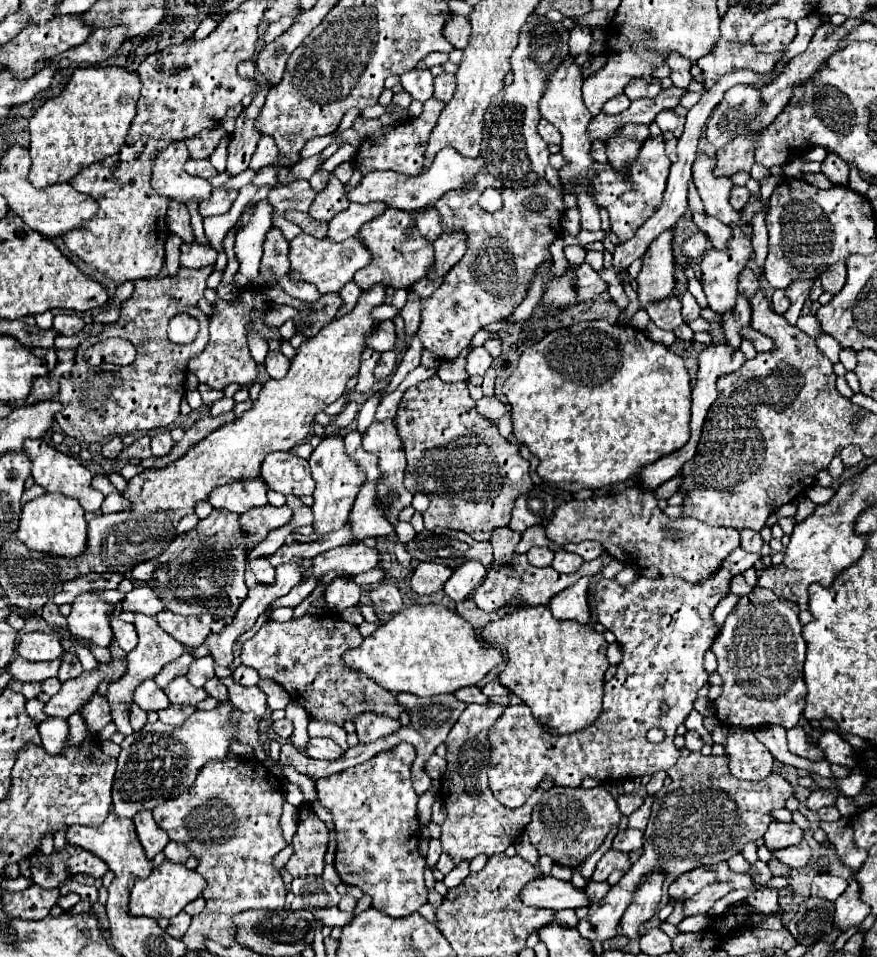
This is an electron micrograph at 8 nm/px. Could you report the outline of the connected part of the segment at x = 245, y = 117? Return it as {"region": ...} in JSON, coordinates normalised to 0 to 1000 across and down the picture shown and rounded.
{"region":[[[300,92],[298,96],[293,96],[286,111],[279,113],[270,123],[270,132],[268,132],[268,138],[263,142],[261,163],[259,163],[259,180],[263,180],[266,184],[282,178],[284,167],[286,167],[291,153],[295,148],[295,138],[291,136],[291,123],[298,117],[304,94],[307,92]]]}

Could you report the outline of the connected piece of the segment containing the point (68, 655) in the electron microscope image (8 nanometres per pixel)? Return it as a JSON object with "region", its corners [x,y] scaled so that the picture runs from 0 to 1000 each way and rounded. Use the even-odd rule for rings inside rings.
{"region":[[[72,681],[70,685],[70,698],[67,698],[67,713],[74,713],[76,708],[88,708],[90,704],[95,704],[95,698],[92,698],[92,692],[90,688],[83,683],[83,681]]]}

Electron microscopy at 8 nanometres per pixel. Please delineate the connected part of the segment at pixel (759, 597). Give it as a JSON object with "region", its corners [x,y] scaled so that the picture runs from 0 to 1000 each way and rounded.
{"region":[[[859,614],[859,619],[845,623],[811,675],[820,690],[818,702],[824,708],[824,725],[813,734],[818,752],[843,761],[872,757],[888,757],[897,763],[906,761],[920,727],[916,713],[918,677],[911,633],[906,629],[875,614]]]}

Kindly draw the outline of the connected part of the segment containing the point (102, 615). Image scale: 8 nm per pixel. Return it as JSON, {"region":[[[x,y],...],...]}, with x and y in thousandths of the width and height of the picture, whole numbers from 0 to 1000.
{"region":[[[104,619],[86,625],[81,633],[81,642],[76,644],[79,660],[104,675],[122,677],[129,671],[129,658],[122,642],[129,637],[122,629],[106,623]]]}

